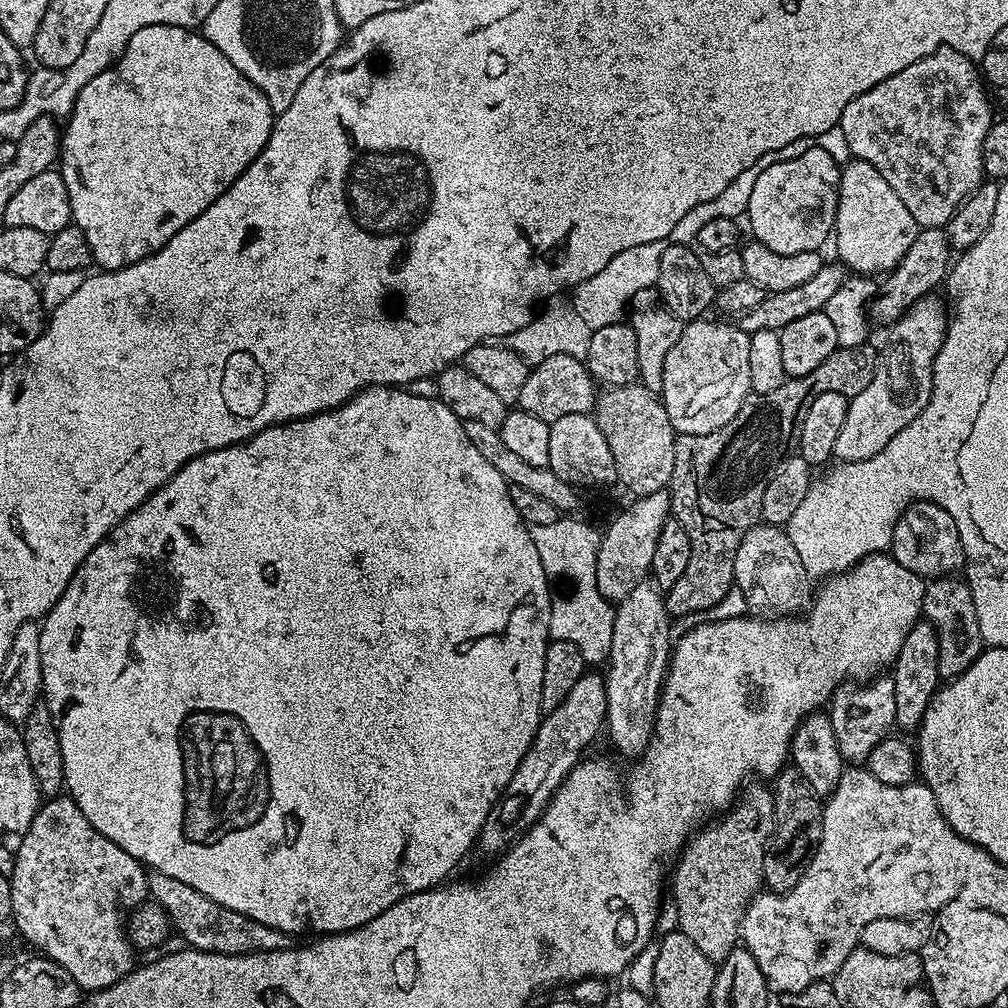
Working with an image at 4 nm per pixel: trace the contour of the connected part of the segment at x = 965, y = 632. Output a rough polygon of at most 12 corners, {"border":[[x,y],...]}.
{"border":[[967,579],[924,584],[923,619],[951,682],[986,647]]}

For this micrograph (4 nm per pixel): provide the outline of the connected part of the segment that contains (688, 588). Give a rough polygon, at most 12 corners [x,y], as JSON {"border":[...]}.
{"border":[[875,347],[837,348],[677,435],[670,512],[690,562],[669,617],[707,613],[761,523],[766,482],[818,394],[870,386]]}

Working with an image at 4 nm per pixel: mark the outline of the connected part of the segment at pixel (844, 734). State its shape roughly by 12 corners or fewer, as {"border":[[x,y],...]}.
{"border":[[881,674],[832,693],[838,750],[849,765],[893,731],[894,682]]}

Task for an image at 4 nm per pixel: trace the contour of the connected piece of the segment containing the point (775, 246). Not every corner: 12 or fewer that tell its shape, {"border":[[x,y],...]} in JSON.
{"border":[[826,150],[758,174],[751,239],[820,252],[836,227],[840,169]]}

